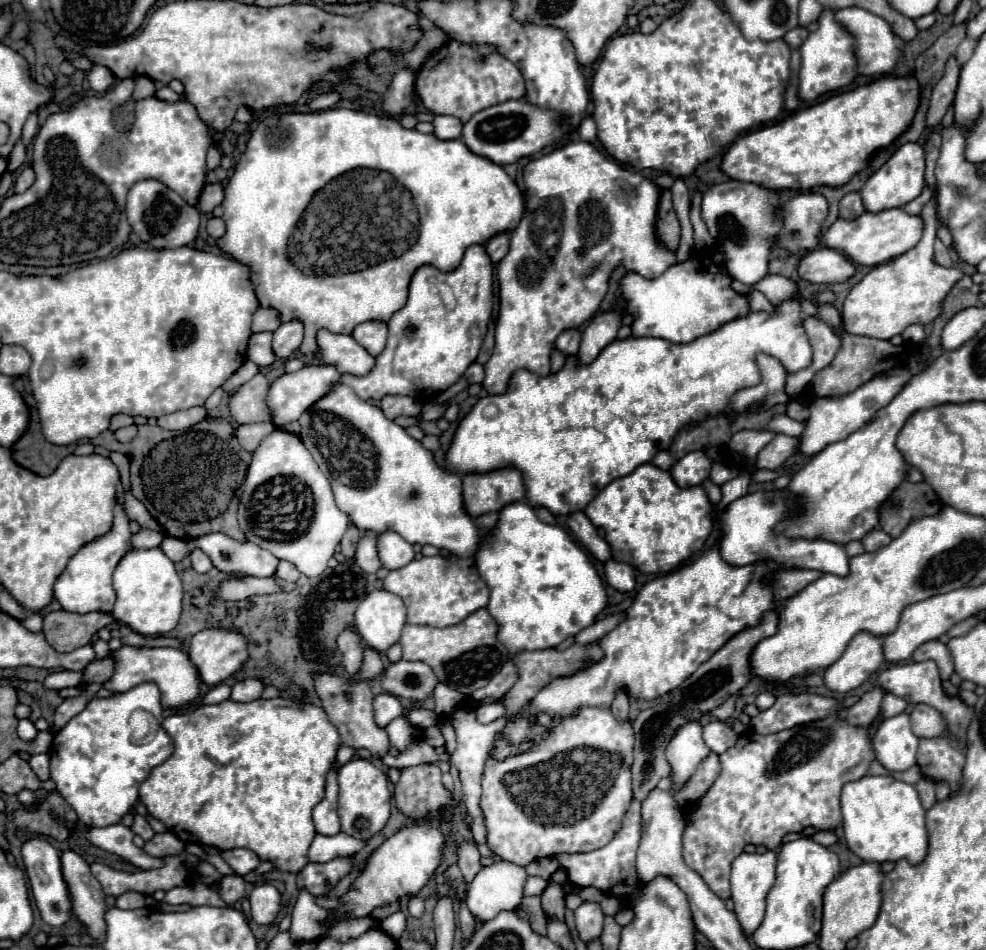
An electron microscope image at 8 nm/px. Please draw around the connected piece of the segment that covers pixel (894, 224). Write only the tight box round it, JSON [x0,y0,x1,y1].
[822,208,924,266]

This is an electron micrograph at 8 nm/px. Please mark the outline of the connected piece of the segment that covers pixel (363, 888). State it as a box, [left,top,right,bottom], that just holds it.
[334,822,446,918]

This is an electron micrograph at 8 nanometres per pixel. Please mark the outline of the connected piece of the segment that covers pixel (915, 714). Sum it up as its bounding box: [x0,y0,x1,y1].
[910,704,946,738]

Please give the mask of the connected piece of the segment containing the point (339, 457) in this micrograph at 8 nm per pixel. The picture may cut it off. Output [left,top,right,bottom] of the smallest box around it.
[300,382,482,556]

